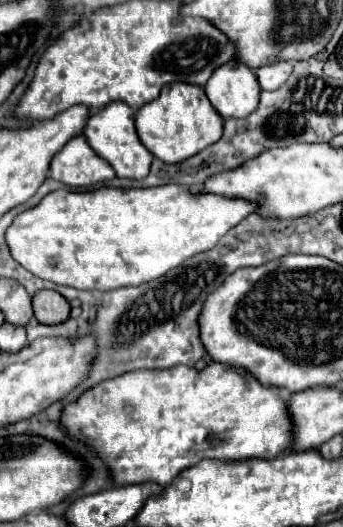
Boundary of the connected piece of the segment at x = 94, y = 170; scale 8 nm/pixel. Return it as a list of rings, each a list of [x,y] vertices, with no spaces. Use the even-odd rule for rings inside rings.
[[[83,135],[73,137],[67,147],[53,157],[49,173],[55,181],[69,187],[87,187],[115,177],[115,171],[111,171],[111,167],[107,167],[91,147],[87,147]]]

